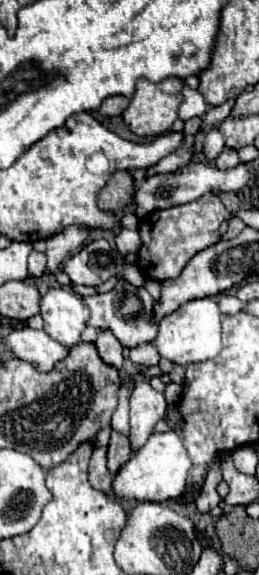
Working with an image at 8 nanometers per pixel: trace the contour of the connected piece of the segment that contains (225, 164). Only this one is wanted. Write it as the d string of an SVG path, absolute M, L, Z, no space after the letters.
M224 148L224 152L216 158L214 164L216 164L220 170L230 170L232 166L238 166L240 160L238 160L236 150L232 150L232 148Z

